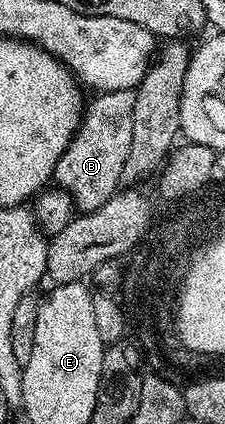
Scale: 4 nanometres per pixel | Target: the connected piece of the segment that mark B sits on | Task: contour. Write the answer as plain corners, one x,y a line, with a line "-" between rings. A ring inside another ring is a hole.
132,89
111,93
99,92
94,102
85,106
78,130
60,155
54,168
53,184
74,200
75,210
92,213
104,207
108,199
119,192
124,162
132,147
132,107
136,95

